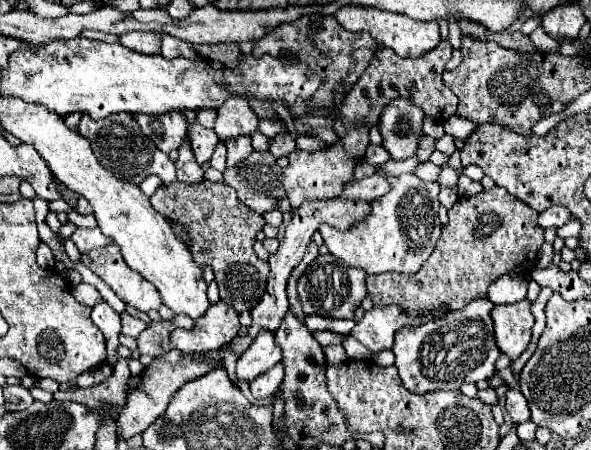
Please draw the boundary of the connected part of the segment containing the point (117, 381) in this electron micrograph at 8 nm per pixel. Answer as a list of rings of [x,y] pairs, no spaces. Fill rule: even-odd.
[[[120,358],[114,374],[104,380],[102,384],[96,384],[92,388],[78,388],[78,390],[58,390],[54,392],[54,398],[60,402],[80,402],[88,406],[90,410],[106,410],[106,406],[112,408],[122,408],[126,404],[126,388],[128,388],[128,378],[130,378],[130,368],[128,360]]]

